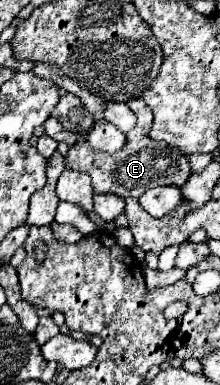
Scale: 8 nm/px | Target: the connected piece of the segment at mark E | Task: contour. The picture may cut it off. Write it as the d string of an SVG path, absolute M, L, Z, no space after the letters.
M142 98L128 100L126 104L136 114L138 122L126 134L124 148L114 152L114 154L102 154L102 152L96 152L86 140L82 140L70 148L68 158L66 158L66 166L70 170L90 174L94 192L102 192L102 194L110 192L110 194L118 194L122 198L126 198L126 196L138 198L148 188L156 188L156 186L178 186L178 188L182 188L184 182L188 180L188 176L192 174L188 156L184 156L178 148L172 148L164 142L154 142L148 136L148 132L152 128L152 112Z

